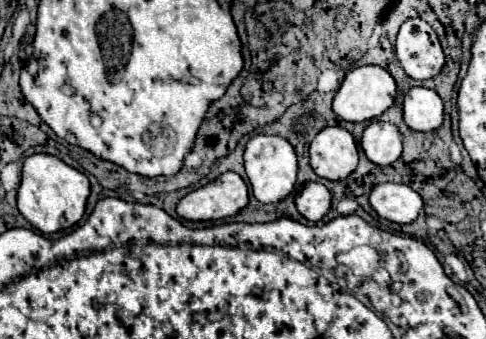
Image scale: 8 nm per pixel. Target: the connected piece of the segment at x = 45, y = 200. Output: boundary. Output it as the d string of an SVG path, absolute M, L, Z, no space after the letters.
M32 154L24 160L22 184L18 188L18 210L42 234L54 234L72 228L84 216L88 194L90 182L86 174L70 168L56 156Z

